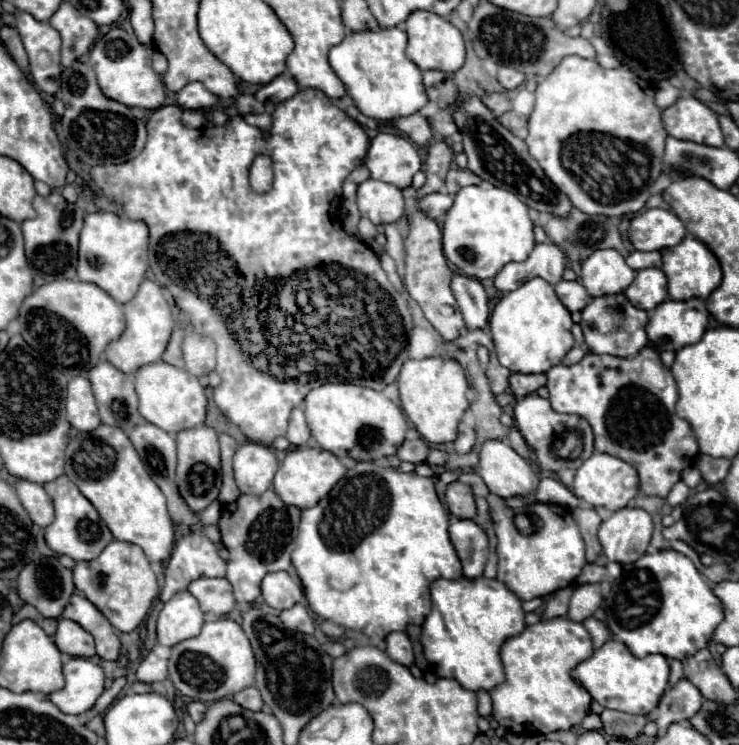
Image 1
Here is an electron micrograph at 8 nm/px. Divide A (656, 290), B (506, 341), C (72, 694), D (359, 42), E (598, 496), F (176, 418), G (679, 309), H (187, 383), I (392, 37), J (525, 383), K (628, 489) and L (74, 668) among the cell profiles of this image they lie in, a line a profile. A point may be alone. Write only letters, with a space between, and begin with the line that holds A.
A
B
C L
D I
E K
F H
G
J

